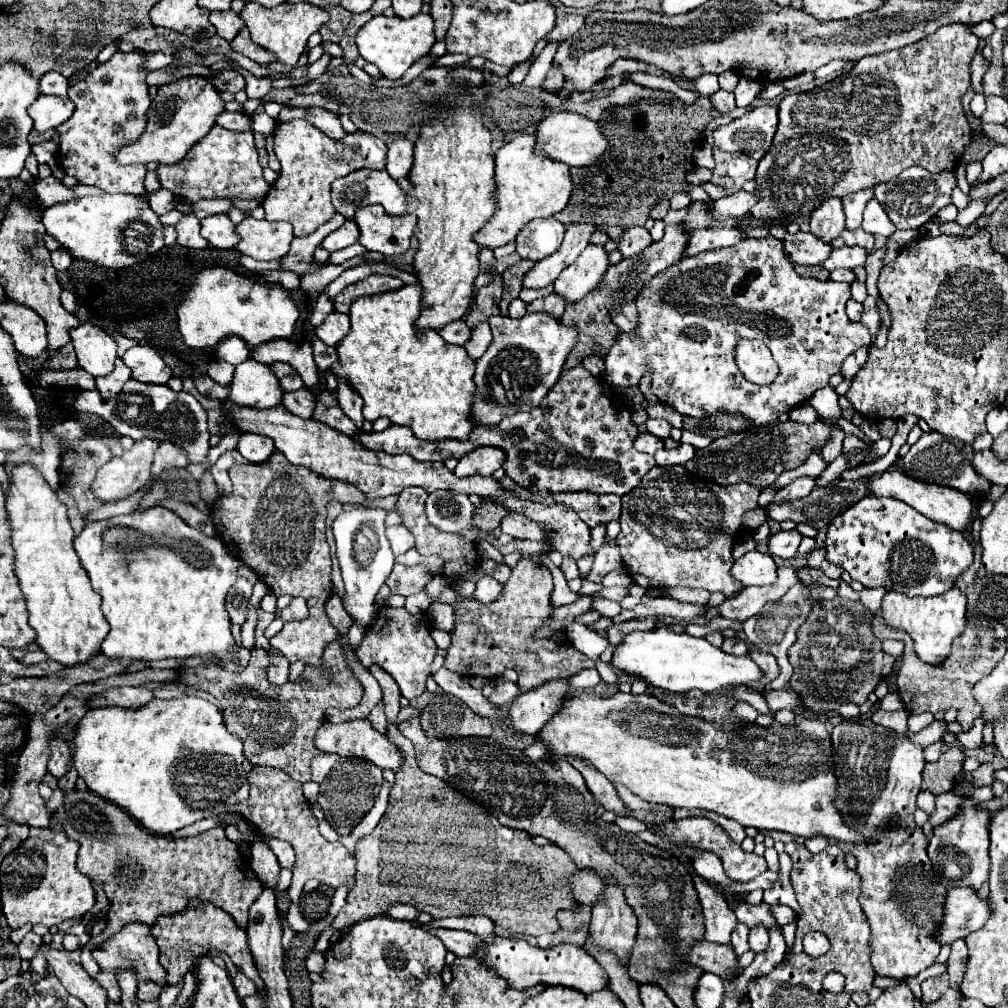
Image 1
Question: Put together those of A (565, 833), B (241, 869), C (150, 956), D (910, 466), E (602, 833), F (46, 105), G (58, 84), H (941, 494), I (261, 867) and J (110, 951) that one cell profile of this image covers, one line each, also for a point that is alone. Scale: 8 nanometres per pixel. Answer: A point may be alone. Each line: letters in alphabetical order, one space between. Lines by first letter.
A E
B
C J
D
F
G
H
I

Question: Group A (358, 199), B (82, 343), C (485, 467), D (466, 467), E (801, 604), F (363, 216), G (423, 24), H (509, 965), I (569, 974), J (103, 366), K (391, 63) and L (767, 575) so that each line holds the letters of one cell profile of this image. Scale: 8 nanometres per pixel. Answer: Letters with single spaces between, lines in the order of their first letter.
A
B J
C D
E
F
G K
H I
L

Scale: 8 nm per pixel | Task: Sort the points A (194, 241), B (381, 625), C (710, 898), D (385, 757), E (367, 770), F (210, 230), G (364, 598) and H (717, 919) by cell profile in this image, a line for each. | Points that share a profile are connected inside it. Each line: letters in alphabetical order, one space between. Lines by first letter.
A
B
C H
D
E
F
G

